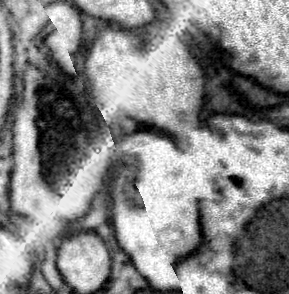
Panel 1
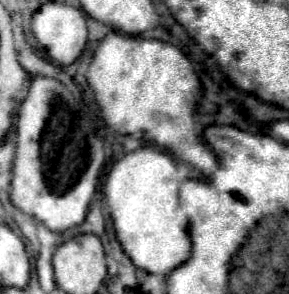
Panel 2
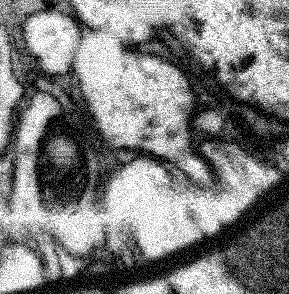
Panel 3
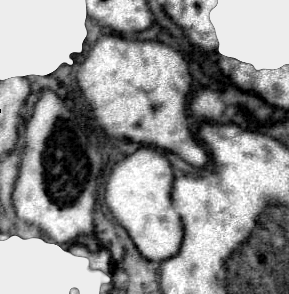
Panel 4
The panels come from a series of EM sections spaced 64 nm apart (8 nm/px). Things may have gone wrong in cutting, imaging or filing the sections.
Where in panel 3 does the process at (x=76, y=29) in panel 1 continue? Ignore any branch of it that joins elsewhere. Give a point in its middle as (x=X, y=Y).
(x=54, y=40)

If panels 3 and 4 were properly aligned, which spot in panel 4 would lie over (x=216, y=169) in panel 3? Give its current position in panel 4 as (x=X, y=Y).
(x=216, y=152)

